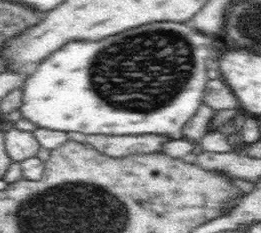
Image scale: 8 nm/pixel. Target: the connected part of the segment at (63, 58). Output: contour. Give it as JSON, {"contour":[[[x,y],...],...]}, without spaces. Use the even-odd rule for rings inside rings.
{"contour":[[[156,22],[128,29],[103,41],[73,41],[50,53],[25,79],[20,89],[18,110],[37,128],[49,131],[75,131],[85,135],[131,136],[135,133],[161,133],[173,140],[182,137],[183,123],[204,103],[207,68],[213,65],[222,43],[197,32],[187,23]]]}

